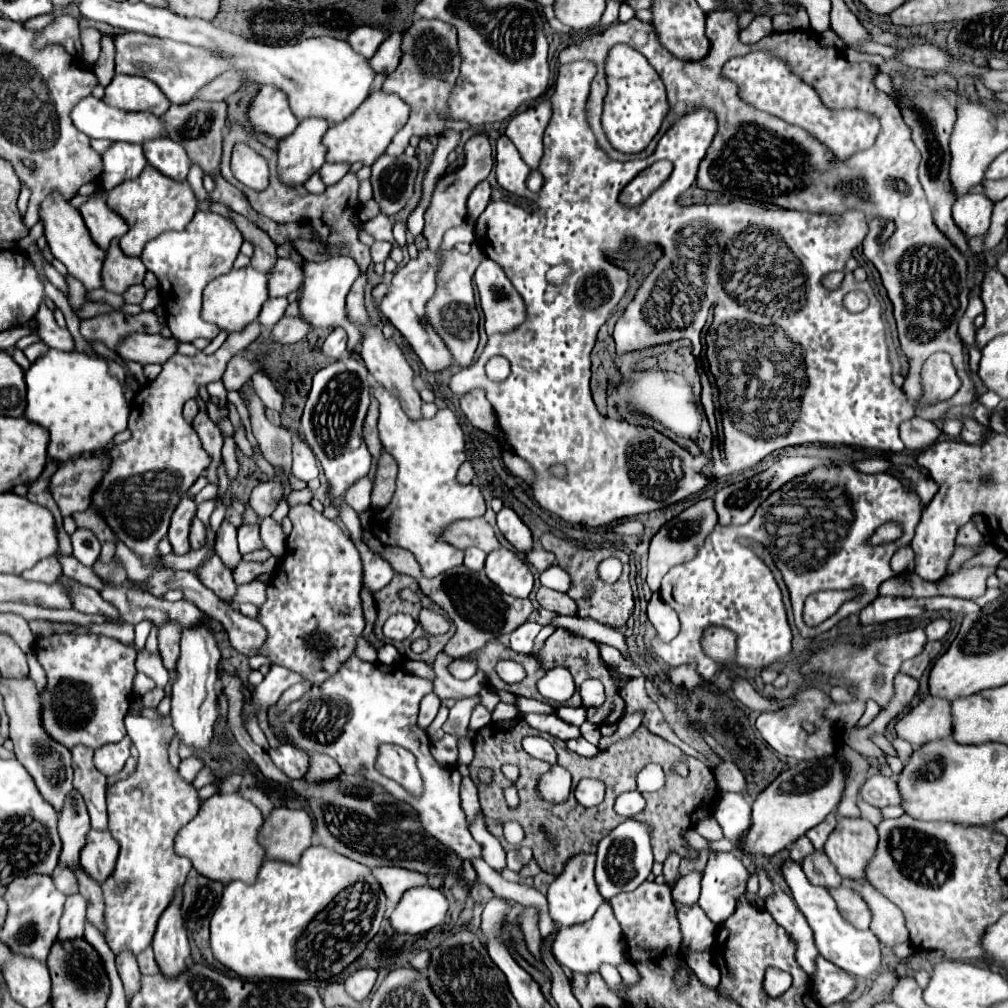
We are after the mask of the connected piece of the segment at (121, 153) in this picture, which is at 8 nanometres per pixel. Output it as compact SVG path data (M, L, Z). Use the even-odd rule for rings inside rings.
M113 143L103 155L103 171L99 175L101 187L109 193L125 179L135 179L147 167L141 145L137 143Z

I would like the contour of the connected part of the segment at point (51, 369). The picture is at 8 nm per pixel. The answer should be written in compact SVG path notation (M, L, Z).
M49 349L31 365L29 371L25 371L25 383L25 417L43 425L51 433L47 451L51 459L67 461L73 455L89 455L111 445L113 437L127 429L129 405L123 397L123 385L115 375L111 375L109 363L103 357Z

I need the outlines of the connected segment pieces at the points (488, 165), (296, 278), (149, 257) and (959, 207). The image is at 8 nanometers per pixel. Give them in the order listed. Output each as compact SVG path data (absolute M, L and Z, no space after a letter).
M485 135L471 137L465 143L465 167L449 171L449 173L445 173L445 177L441 177L437 181L433 197L431 197L431 203L427 207L423 235L425 235L431 251L439 251L441 249L441 241L443 241L443 235L445 235L447 229L457 227L457 225L461 225L465 221L465 215L467 215L465 201L467 201L469 193L475 189L475 185L481 183L483 179L487 179L487 175L491 173L491 169L493 169L493 157L491 157L489 139Z
M279 259L273 273L269 275L269 297L289 297L289 293L299 291L303 283L303 269L291 259Z
M197 211L193 221L183 231L167 231L149 241L141 253L141 261L147 271L155 273L159 281L159 297L163 309L167 309L167 325L177 341L195 341L199 337L215 339L221 331L213 323L205 323L201 319L201 297L205 285L231 271L233 261L241 249L243 235L235 227L233 221L211 213L211 211Z
M965 193L953 203L953 219L967 237L987 233L993 201L985 193Z

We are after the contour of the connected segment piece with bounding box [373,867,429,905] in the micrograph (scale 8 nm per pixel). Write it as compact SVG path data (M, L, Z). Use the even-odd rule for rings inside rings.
M377 867L377 869L373 869L373 873L379 879L385 895L387 895L387 901L391 905L397 905L407 889L413 889L413 887L429 883L427 875L415 873L415 871L409 871L409 869L401 869L401 867L397 867L397 869Z

